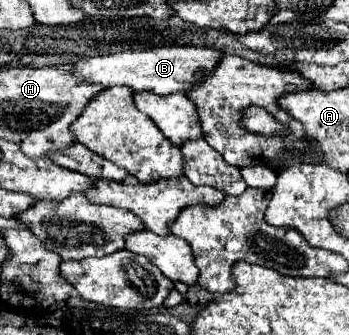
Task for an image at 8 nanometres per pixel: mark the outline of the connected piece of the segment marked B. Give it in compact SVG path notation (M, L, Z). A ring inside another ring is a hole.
M154 46L140 52L118 52L106 56L82 58L74 64L74 76L90 84L100 84L104 88L128 86L134 92L150 90L154 94L174 94L186 92L190 84L204 72L210 72L222 58L220 50L200 48L200 46Z

